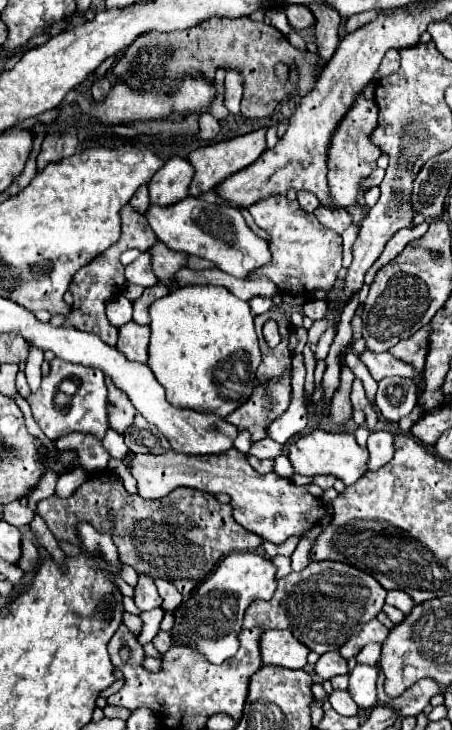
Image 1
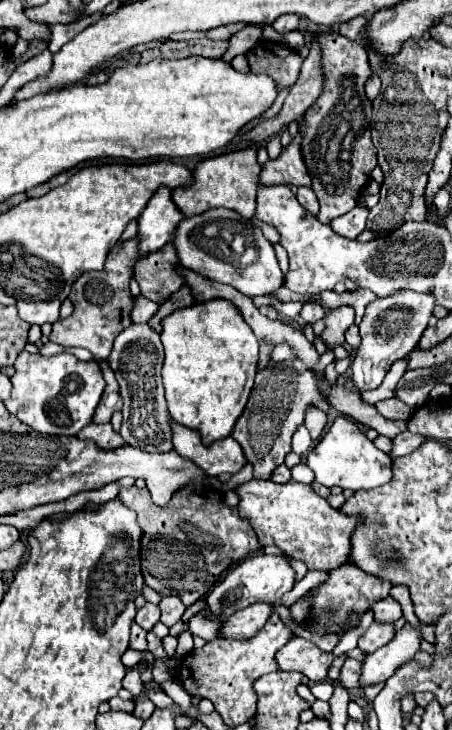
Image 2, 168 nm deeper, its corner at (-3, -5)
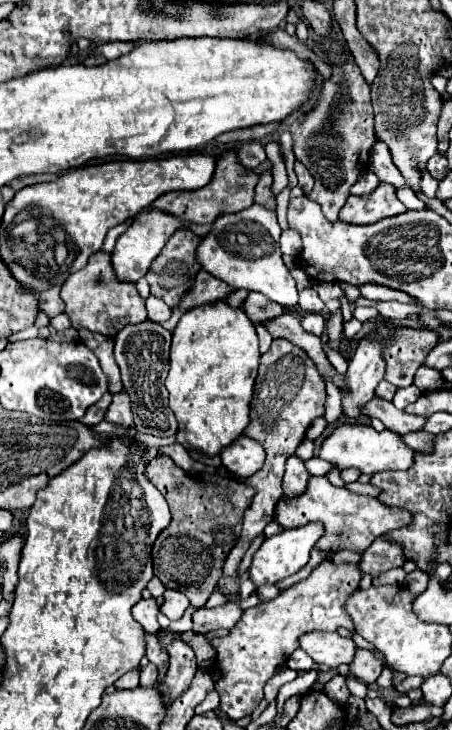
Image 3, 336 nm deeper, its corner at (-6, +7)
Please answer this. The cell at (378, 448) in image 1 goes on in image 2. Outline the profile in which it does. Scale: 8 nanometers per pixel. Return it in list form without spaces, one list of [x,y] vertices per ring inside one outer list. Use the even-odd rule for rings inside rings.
[[[401,432],[399,436],[395,436],[391,442],[391,458],[399,458],[405,454],[411,454],[415,448],[419,448],[419,444],[423,444],[427,438],[425,436],[415,436],[413,432]]]

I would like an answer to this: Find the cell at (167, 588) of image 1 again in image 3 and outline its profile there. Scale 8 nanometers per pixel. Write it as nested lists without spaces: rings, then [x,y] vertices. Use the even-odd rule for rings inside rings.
[[[166,590],[166,592],[164,592],[164,604],[162,604],[160,610],[162,610],[170,620],[180,620],[188,606],[190,606],[190,602],[188,602],[188,598],[184,596],[184,592]]]

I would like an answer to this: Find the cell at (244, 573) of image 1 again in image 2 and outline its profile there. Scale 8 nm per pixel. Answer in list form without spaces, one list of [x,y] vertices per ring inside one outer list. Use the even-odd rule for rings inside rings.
[[[267,554],[251,556],[251,558],[243,560],[241,564],[229,568],[225,578],[213,586],[213,590],[205,598],[205,608],[189,620],[189,630],[191,630],[193,636],[203,638],[205,642],[219,640],[221,638],[221,628],[229,620],[229,616],[233,616],[237,610],[247,608],[255,602],[275,604],[275,602],[281,600],[281,596],[285,592],[289,592],[293,588],[293,584],[295,584],[295,572],[289,566],[287,558],[267,556]]]

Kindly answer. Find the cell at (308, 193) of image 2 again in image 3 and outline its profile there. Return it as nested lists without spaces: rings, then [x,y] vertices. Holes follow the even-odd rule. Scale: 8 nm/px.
[[[296,162],[294,170],[296,170],[298,184],[300,184],[300,188],[304,190],[304,194],[310,194],[310,188],[314,186],[314,178],[312,178],[312,174],[306,170],[306,166],[304,166],[302,162]]]

